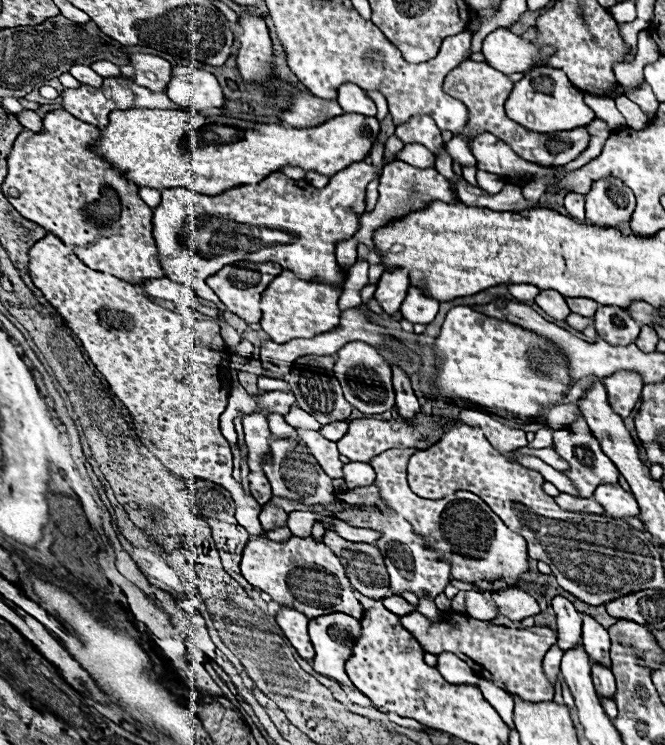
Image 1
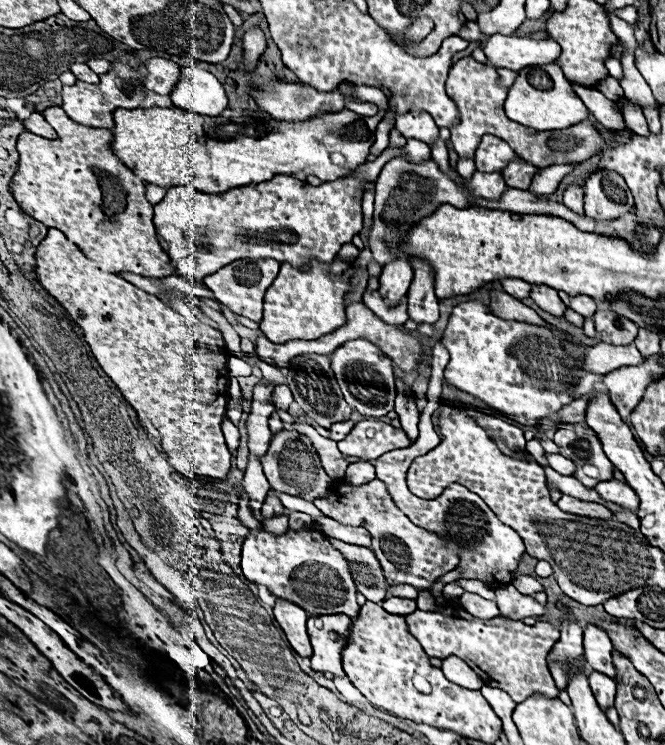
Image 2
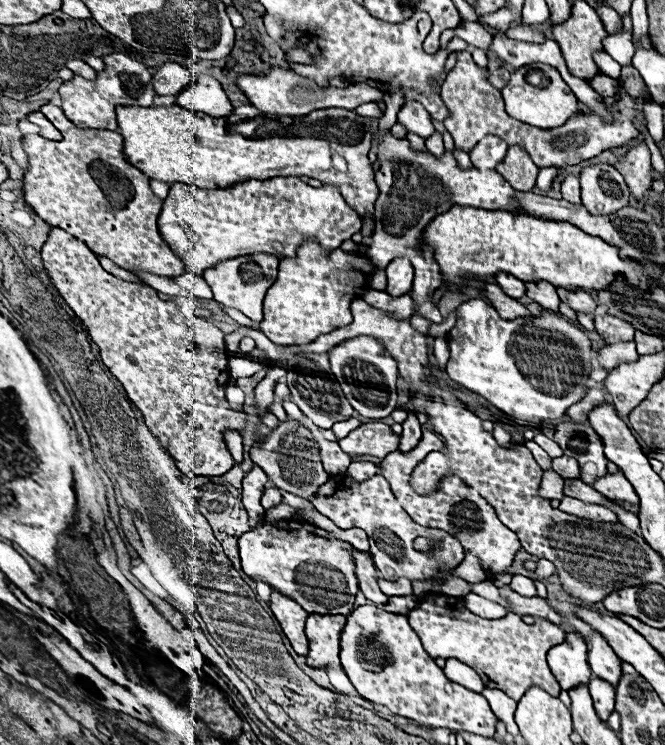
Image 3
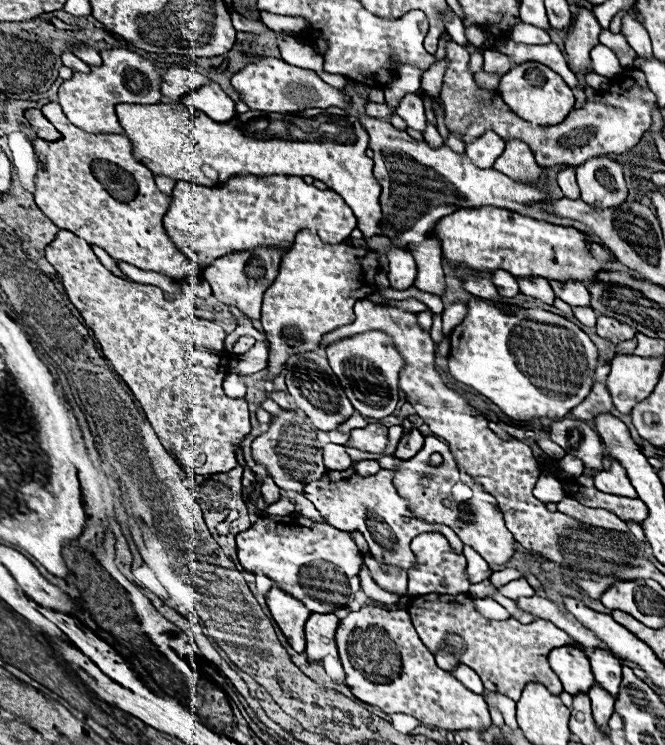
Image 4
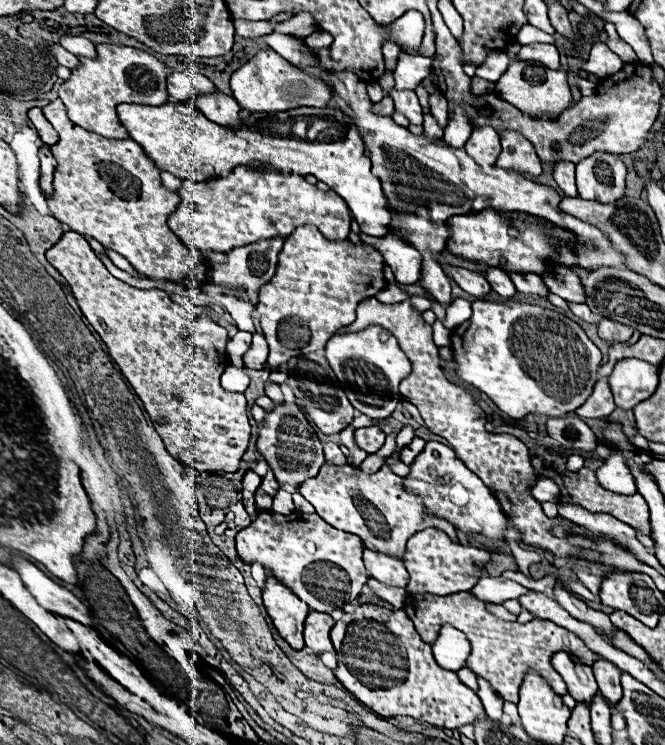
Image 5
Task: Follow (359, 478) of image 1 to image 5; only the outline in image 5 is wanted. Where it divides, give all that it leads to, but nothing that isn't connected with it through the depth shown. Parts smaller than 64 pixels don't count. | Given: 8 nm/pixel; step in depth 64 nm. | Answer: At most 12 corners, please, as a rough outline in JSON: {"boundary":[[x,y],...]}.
{"boundary":[[368,456],[362,464],[362,472],[378,472],[384,466],[384,458]]}

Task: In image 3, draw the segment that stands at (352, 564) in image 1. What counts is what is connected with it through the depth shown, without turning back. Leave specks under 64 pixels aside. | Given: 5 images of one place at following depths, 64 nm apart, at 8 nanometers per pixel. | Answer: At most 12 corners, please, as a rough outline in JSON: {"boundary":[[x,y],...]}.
{"boundary":[[352,548],[360,592],[374,604],[388,596],[378,586],[372,554]]}

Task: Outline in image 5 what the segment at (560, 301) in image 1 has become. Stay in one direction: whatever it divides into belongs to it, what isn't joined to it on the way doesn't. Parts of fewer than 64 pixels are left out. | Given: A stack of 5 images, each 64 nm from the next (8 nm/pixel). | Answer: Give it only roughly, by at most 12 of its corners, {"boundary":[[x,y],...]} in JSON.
{"boundary":[[508,274],[518,292],[548,298],[540,276]]}

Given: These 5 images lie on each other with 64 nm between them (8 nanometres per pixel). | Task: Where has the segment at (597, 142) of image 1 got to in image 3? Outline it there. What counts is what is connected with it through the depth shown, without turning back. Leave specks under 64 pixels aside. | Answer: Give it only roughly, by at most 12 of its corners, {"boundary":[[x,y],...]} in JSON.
{"boundary":[[558,166],[540,168],[536,188],[548,192],[554,178],[562,172]]}

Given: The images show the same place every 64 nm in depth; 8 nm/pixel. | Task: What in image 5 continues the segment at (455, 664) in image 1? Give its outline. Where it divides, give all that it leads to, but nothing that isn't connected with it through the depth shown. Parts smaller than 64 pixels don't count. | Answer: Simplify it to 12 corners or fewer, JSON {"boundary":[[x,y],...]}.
{"boundary":[[460,668],[456,672],[460,682],[478,690],[478,680],[472,670]]}

